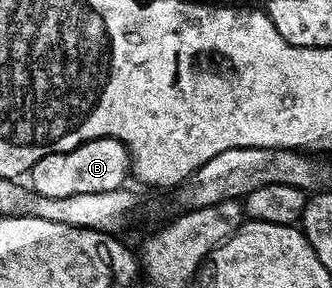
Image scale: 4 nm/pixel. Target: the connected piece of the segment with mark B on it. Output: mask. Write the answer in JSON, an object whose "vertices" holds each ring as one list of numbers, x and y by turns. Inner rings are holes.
{"vertices":[[97,138,68,152,49,154,28,171,28,186,34,194,48,197,84,196,88,192,112,192,123,189,126,173,132,170,130,153,115,138]]}

